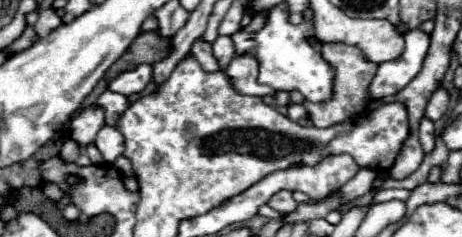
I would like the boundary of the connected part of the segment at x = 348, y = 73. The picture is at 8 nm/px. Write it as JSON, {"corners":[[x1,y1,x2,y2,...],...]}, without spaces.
{"corners":[[324,43,322,53,328,65,332,65,334,69,332,99,320,105,312,105,312,101,304,101,302,105,306,107,308,119,312,121,312,125,330,127,330,125,346,121,352,113,356,113,356,109,360,109,360,105,364,105,364,101,368,101,368,85,372,85,372,77,376,77,378,67,374,63,368,63,358,47,350,47,344,43]]}

